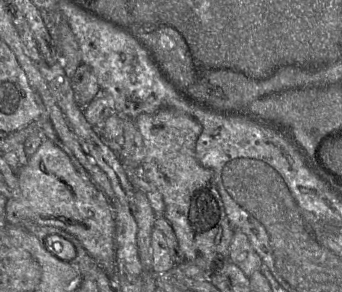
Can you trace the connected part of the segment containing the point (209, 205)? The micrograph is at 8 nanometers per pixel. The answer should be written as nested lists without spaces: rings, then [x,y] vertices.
[[[164,108],[152,114],[141,113],[135,119],[135,124],[145,148],[141,174],[163,197],[164,216],[170,222],[178,241],[178,263],[190,262],[204,271],[213,272],[222,261],[229,259],[234,230],[227,218],[212,171],[203,167],[196,158],[195,146],[202,132],[201,124],[192,116],[173,108]]]

